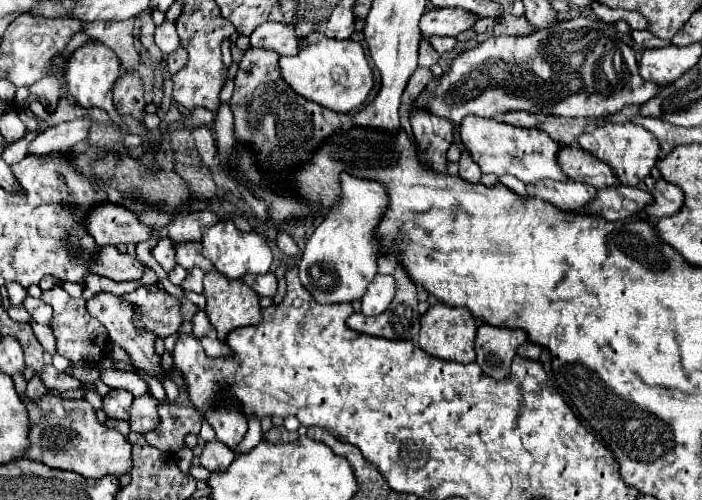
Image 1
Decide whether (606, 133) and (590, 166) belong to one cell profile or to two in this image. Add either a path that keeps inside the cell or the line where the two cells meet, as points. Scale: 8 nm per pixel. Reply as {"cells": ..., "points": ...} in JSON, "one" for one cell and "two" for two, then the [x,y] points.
{"cells":"two","points":[[578,147],[595,156],[595,158],[602,160],[606,167],[610,167],[610,171],[613,171],[614,177],[620,185]]}

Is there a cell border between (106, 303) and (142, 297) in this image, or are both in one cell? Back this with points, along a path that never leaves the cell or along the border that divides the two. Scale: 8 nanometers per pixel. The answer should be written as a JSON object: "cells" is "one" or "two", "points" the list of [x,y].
{"cells":"two","points":[[122,296],[125,300],[133,303],[134,309],[136,309],[136,325],[149,329],[158,337]]}

